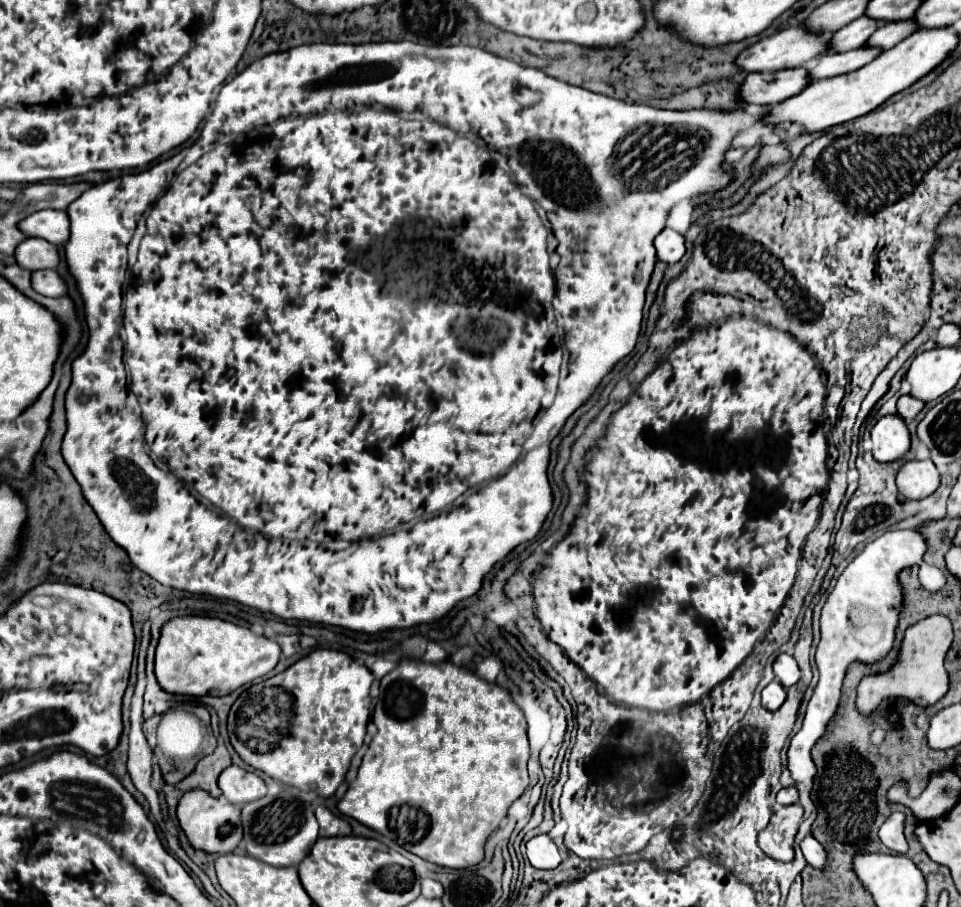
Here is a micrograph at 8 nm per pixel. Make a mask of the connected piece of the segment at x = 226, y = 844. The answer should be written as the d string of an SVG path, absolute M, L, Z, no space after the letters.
M192 789L182 795L176 807L176 817L186 833L192 847L206 851L206 853L232 853L238 843L242 841L242 823L240 823L240 809L232 803L220 803L220 799L204 793L202 789Z

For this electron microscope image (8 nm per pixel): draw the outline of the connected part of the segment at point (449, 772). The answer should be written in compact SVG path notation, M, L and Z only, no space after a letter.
M402 659L398 663L398 667L394 667L388 675L384 675L380 679L380 695L376 701L372 721L374 721L378 731L376 731L372 743L368 745L368 751L362 757L362 765L358 769L356 779L348 785L346 795L338 803L338 811L360 821L362 825L386 835L388 839L396 841L406 851L410 851L410 853L414 853L430 863L436 863L440 867L466 869L466 867L478 865L484 859L486 839L498 827L498 823L504 819L508 807L524 793L524 789L530 783L528 769L526 769L530 749L528 749L528 737L526 737L526 717L524 717L522 709L512 701L512 697L506 689L502 689L496 683L488 683L488 681L480 679L474 671L470 671L466 667L458 667L452 661L424 663L424 661L416 661L416 659Z

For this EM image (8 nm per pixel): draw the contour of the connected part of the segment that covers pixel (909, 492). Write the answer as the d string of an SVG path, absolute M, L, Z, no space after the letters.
M908 461L898 477L896 477L896 485L898 491L904 499L926 499L928 495L932 495L940 483L932 483L932 467L924 461Z

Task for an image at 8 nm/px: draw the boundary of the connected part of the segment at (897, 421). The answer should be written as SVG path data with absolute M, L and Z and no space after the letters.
M886 415L872 427L874 457L880 463L902 459L910 449L910 431L898 415Z

